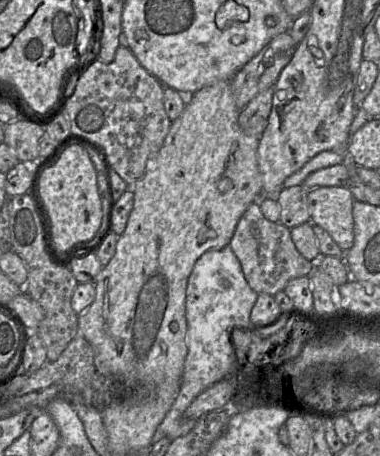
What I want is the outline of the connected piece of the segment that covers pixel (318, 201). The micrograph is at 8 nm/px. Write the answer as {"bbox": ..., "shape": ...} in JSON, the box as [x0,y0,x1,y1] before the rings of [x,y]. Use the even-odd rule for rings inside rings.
{"bbox":[308,186,354,252],"shape":[[[323,186],[308,190],[310,222],[329,233],[345,252],[354,243],[354,197],[346,186]]]}

